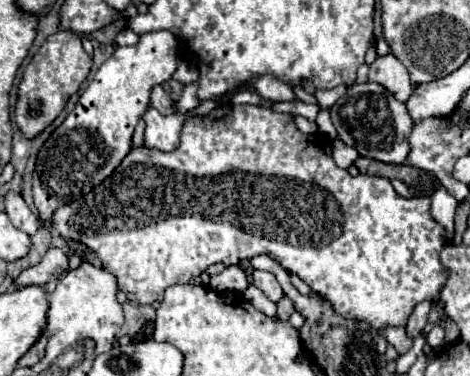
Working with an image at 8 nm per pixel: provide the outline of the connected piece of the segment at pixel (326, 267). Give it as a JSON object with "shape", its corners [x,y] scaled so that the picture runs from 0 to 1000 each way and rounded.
{"shape":[[[472,279],[447,295],[438,311],[409,311],[391,327],[387,338],[387,375],[366,407],[349,402],[328,402],[319,391],[298,391],[281,396],[268,423],[251,439],[247,465],[226,471],[209,492],[209,519],[204,508],[191,508],[191,519],[170,524],[136,551],[128,551],[115,566],[115,609],[145,636],[170,641],[183,657],[191,657],[213,689],[217,710],[230,721],[243,721],[243,737],[251,742],[251,769],[264,779],[281,779],[294,806],[328,806],[340,801],[349,774],[362,758],[374,753],[400,753],[409,737],[426,731],[443,705],[451,699],[477,699],[477,705],[506,705],[515,689],[532,689],[540,678],[574,678],[587,689],[609,721],[634,731],[647,753],[664,763],[664,774],[689,785],[689,795],[711,816],[719,838],[732,848],[757,848],[757,854],[779,854],[796,875],[821,875],[821,870],[860,870],[868,854],[868,838],[877,832],[881,811],[894,801],[932,801],[936,795],[936,769],[945,763],[953,742],[949,710],[936,699],[936,668],[945,657],[945,604],[928,593],[915,572],[915,524],[851,524],[838,497],[830,492],[826,476],[817,471],[791,471],[791,465],[762,465],[749,471],[736,449],[723,449],[711,423],[706,423],[706,375],[685,359],[651,359],[638,354],[634,338],[621,322],[621,306],[600,306],[583,301],[579,290],[566,285],[545,285],[545,279]]]}

